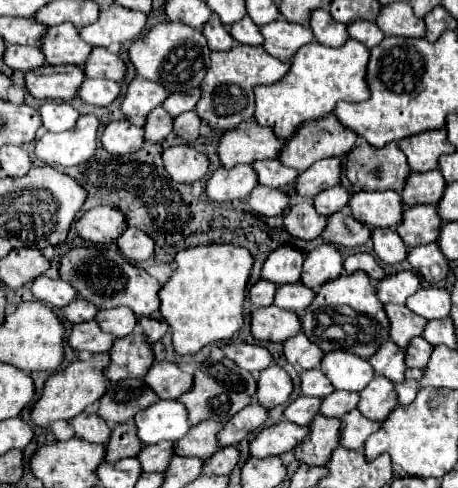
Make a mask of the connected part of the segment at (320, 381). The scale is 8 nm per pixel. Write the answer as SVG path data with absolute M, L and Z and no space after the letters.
M304 370L302 372L302 394L304 396L320 396L326 398L334 392L334 386L328 382L328 378L322 374L322 370Z

